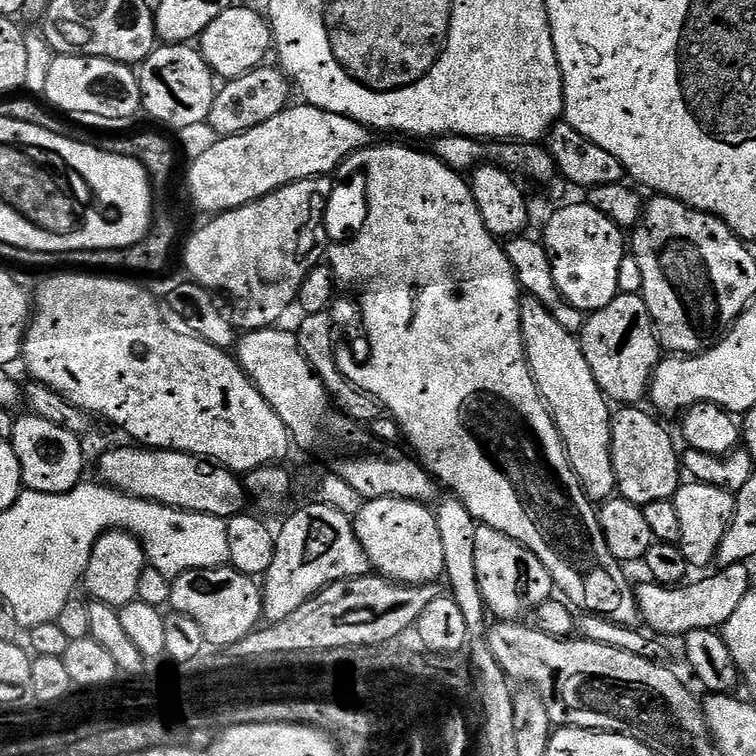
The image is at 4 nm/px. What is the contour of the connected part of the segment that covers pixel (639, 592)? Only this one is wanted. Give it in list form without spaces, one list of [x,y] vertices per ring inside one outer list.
[[[747,563],[732,564],[729,568],[716,570],[713,576],[700,580],[697,584],[685,583],[683,586],[665,586],[655,582],[636,584],[636,604],[640,607],[640,619],[649,624],[656,632],[664,636],[679,636],[684,638],[688,632],[694,630],[720,630],[738,610],[742,598],[753,587],[752,576],[748,573]]]

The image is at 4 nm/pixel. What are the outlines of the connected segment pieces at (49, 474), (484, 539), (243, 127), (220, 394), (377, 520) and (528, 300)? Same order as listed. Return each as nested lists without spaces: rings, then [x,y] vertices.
[[[23,415],[16,416],[14,434],[10,443],[14,454],[18,454],[18,466],[22,466],[24,488],[27,491],[42,494],[66,494],[70,490],[74,490],[82,483],[83,476],[80,475],[84,472],[84,448],[80,445],[81,437],[62,426],[54,426],[54,422],[46,422],[46,418],[41,416]]]
[[[477,527],[474,534],[474,563],[478,590],[487,611],[500,622],[516,622],[524,615],[535,613],[542,602],[550,599],[554,585],[546,566],[526,546],[514,542],[502,530]]]
[[[261,66],[250,70],[246,74],[242,74],[238,78],[221,83],[219,85],[216,97],[214,98],[214,106],[210,106],[210,114],[208,115],[206,124],[207,127],[212,127],[217,137],[223,138],[226,136],[233,136],[239,132],[250,130],[254,126],[258,126],[262,122],[266,122],[270,118],[274,118],[279,112],[284,111],[289,107],[290,100],[288,100],[288,88],[290,92],[290,81],[279,67]]]
[[[76,274],[80,276],[56,276],[48,280],[40,288],[40,297],[35,297],[36,311],[32,318],[28,332],[24,335],[24,351],[22,353],[22,364],[28,367],[28,376],[33,380],[50,386],[62,398],[66,398],[76,408],[91,414],[93,417],[101,416],[112,424],[117,424],[128,436],[133,436],[137,445],[163,450],[165,452],[188,452],[192,456],[202,456],[213,462],[218,462],[220,467],[228,469],[229,472],[243,474],[250,470],[258,470],[267,464],[280,464],[288,456],[290,449],[290,437],[288,428],[278,418],[278,414],[262,398],[260,391],[255,388],[250,379],[240,368],[235,355],[229,354],[225,349],[210,346],[200,336],[193,336],[187,331],[175,332],[170,325],[164,321],[156,300],[144,288],[131,284],[128,280],[115,280],[112,274]]]
[[[383,496],[368,500],[354,518],[356,537],[369,565],[380,576],[399,585],[430,584],[445,575],[441,535],[435,511],[419,500]]]
[[[525,295],[520,302],[520,321],[524,353],[532,371],[540,399],[548,405],[552,420],[570,466],[578,478],[584,493],[593,502],[613,499],[616,492],[616,475],[612,461],[612,418],[613,409],[604,392],[594,382],[594,373],[582,354],[579,339],[573,333],[562,330],[558,318],[554,318],[549,305]]]

